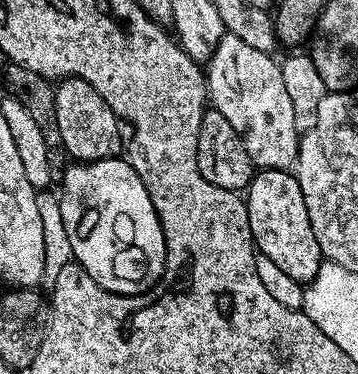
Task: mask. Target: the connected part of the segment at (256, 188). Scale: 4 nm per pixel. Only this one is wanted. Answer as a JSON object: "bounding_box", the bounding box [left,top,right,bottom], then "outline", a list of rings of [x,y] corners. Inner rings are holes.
{"bounding_box":[244,169,324,283],"outline":[[[284,169],[255,172],[244,200],[257,252],[268,255],[268,259],[272,259],[284,275],[292,275],[292,279],[309,283],[318,274],[324,258],[320,243],[316,243],[316,235],[312,231],[312,219],[308,219],[308,207],[304,207],[304,191],[300,191],[297,176]]]}

